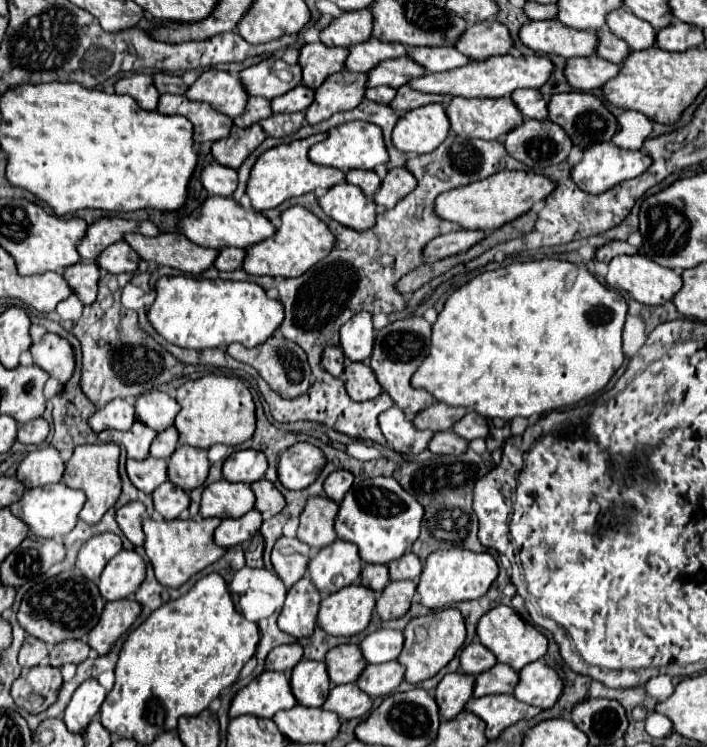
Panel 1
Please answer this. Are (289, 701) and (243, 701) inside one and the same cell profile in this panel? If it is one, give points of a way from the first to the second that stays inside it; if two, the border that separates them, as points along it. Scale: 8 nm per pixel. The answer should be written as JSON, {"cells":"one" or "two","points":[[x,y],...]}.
{"cells":"one","points":[[282,689],[255,701]]}

